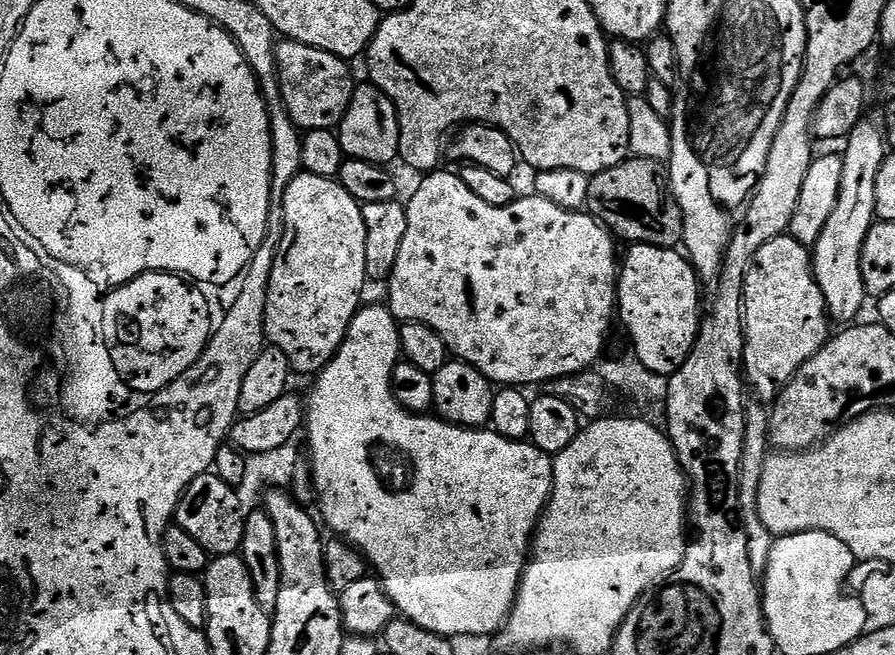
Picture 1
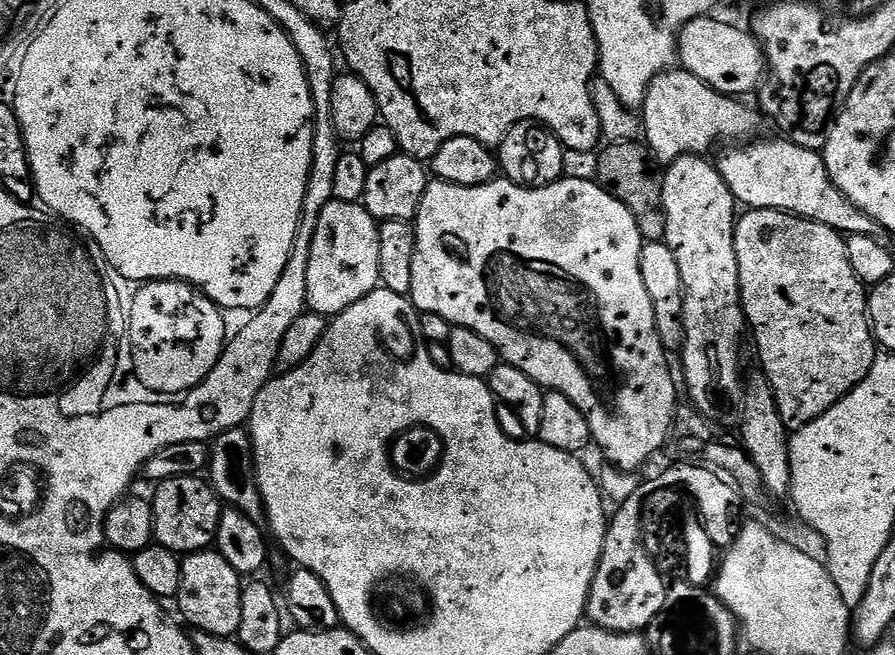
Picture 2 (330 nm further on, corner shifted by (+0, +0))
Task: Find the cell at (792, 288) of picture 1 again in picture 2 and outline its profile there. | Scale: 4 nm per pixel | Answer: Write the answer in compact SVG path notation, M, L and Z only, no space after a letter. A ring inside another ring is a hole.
M753 208L745 211L736 222L736 257L738 258L738 282L740 283L740 305L744 307L744 319L750 329L750 336L756 339L756 352L760 355L760 364L764 367L763 379L772 387L772 393L778 406L778 414L782 414L782 422L795 430L814 422L826 410L830 410L842 397L850 394L870 374L870 366L874 366L878 355L876 337L872 334L872 326L868 319L868 292L866 286L854 274L854 266L850 266L848 257L848 241L841 233L835 232L830 226L822 226L818 222L803 220L791 212L778 210L758 210Z

